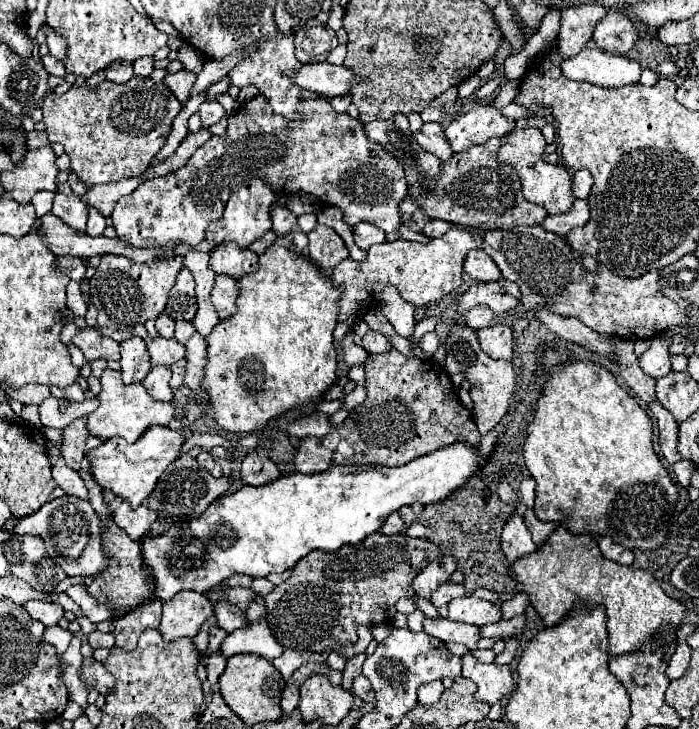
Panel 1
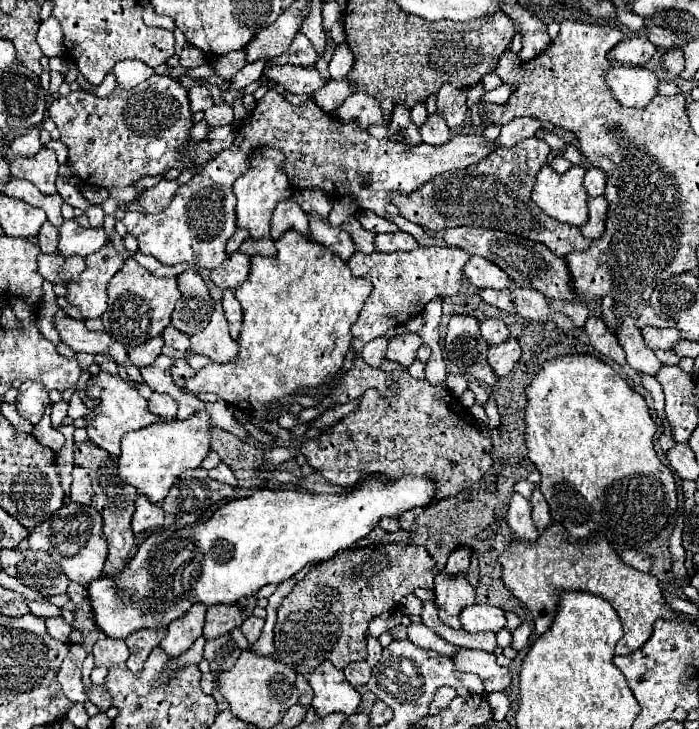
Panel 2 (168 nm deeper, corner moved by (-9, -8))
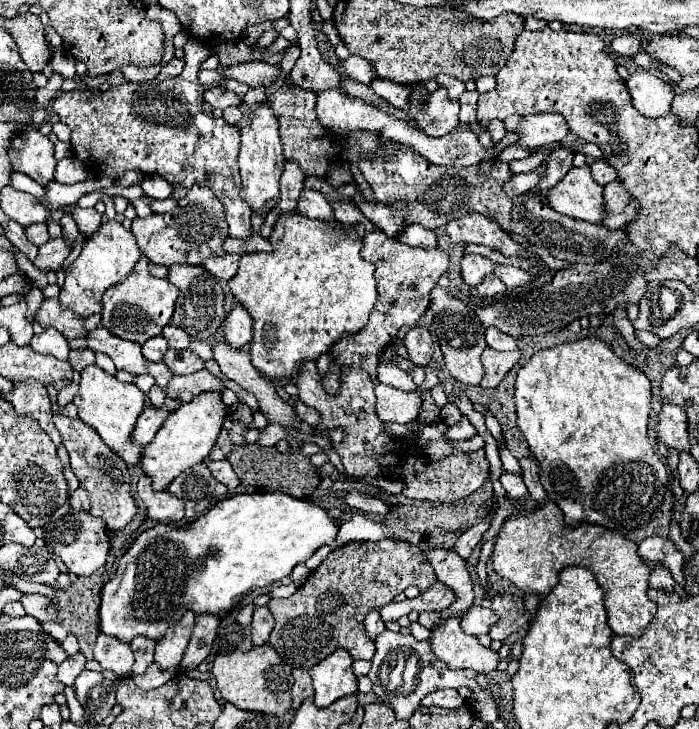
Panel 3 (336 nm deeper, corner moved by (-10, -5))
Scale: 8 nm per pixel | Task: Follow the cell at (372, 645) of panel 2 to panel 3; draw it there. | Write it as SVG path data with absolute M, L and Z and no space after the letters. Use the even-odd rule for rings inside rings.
M371 611L371 613L365 617L365 629L367 629L367 635L369 635L373 641L375 641L375 637L377 637L381 631L385 631L385 623L383 623L379 611Z

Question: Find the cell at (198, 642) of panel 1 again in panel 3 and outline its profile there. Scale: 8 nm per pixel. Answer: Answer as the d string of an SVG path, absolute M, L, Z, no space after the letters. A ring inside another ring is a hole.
M151 663L143 675L131 675L131 679L141 689L155 689L155 687L161 687L163 683L171 681L175 677L175 673L177 673L177 669L165 669L163 671L163 669L159 669L157 663Z

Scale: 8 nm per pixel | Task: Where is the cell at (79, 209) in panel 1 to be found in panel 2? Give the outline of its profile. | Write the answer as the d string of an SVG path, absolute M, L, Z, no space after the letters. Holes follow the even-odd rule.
M74 218L64 220L64 224L60 226L60 244L58 244L58 248L60 248L62 256L94 254L104 246L104 242L106 242L104 230L80 228Z

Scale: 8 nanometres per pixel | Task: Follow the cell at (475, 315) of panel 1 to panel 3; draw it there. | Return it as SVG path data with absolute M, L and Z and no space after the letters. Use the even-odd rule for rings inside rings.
M489 327L485 331L485 337L487 337L487 345L495 351L515 351L517 349L517 341L501 331L497 331L495 327Z

